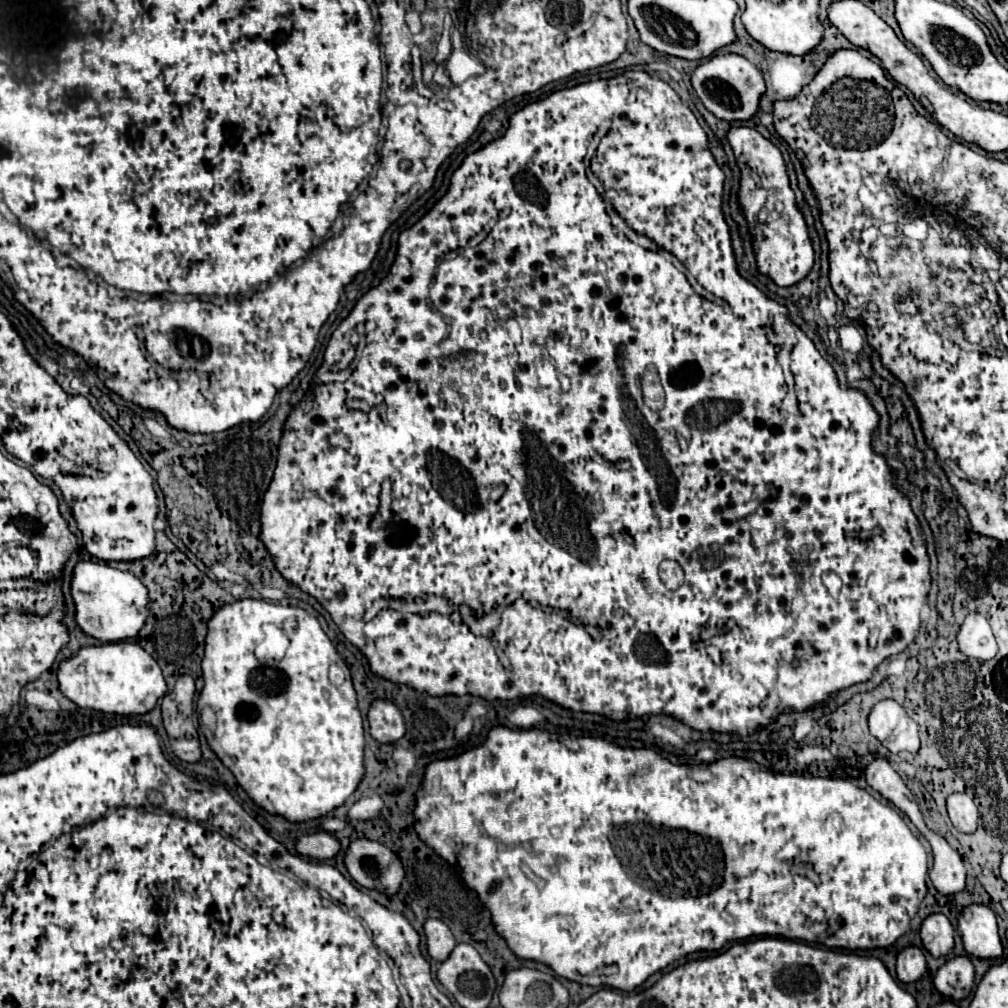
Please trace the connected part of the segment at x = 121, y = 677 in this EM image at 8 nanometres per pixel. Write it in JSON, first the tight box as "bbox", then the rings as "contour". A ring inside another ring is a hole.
{"bbox":[58,642,166,714],"contour":[[[108,642],[80,648],[74,656],[60,662],[58,684],[60,692],[80,708],[106,714],[144,714],[156,706],[160,696],[166,694],[160,666],[134,642]]]}

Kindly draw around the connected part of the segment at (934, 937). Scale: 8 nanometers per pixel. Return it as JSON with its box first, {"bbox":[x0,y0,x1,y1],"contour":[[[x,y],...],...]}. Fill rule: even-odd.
{"bbox":[920,914,954,956],"contour":[[[930,914],[924,918],[920,928],[924,948],[932,956],[946,956],[954,948],[954,928],[944,914]]]}

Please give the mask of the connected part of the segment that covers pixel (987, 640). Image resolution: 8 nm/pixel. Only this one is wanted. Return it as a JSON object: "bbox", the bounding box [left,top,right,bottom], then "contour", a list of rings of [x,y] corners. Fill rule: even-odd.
{"bbox":[956,612,998,660],"contour":[[[970,612],[964,618],[964,622],[956,634],[956,642],[958,642],[960,652],[964,652],[964,656],[976,658],[976,660],[990,660],[990,658],[994,658],[994,654],[998,650],[990,624],[986,622],[984,616],[980,616],[976,612]]]}

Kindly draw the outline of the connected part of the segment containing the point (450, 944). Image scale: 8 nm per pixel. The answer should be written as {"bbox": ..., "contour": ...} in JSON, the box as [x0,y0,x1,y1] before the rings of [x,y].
{"bbox":[424,918,456,962],"contour":[[[436,918],[426,920],[424,934],[426,934],[426,950],[436,962],[446,960],[450,956],[452,948],[456,946],[456,940],[454,940],[450,928],[442,920],[436,920]]]}

